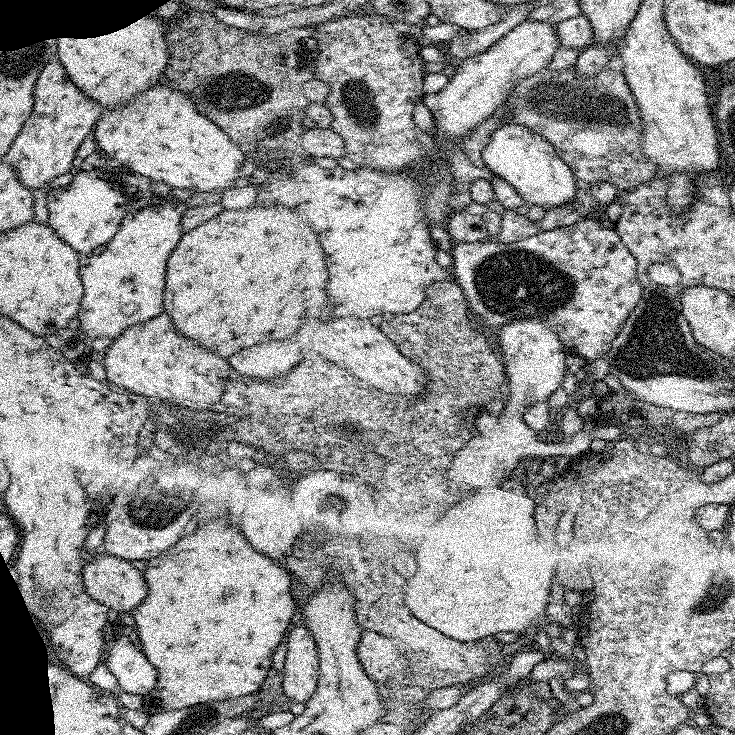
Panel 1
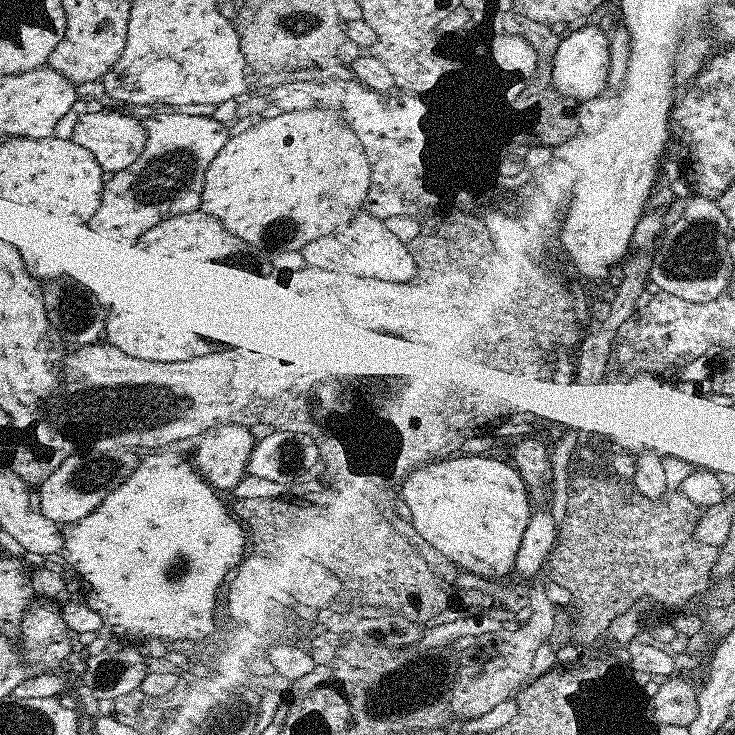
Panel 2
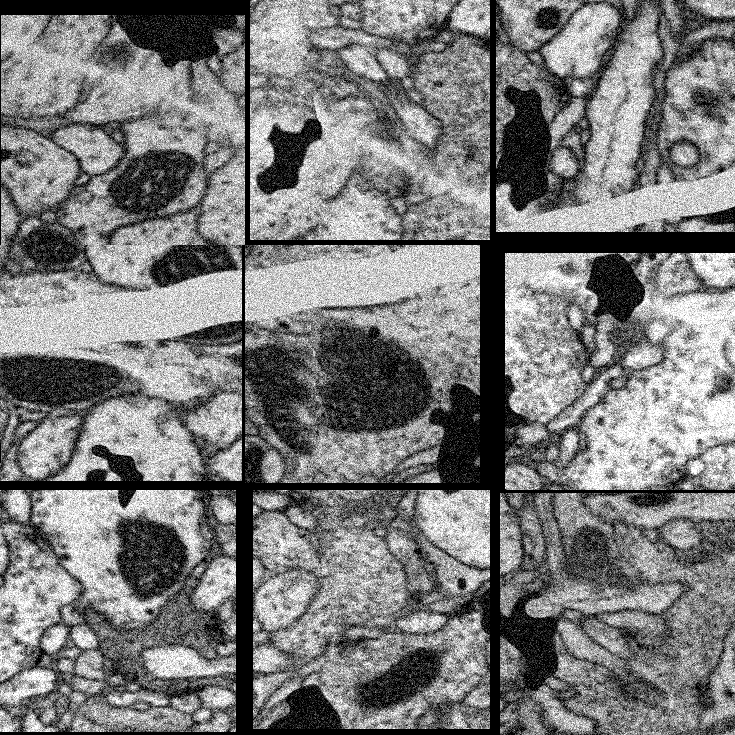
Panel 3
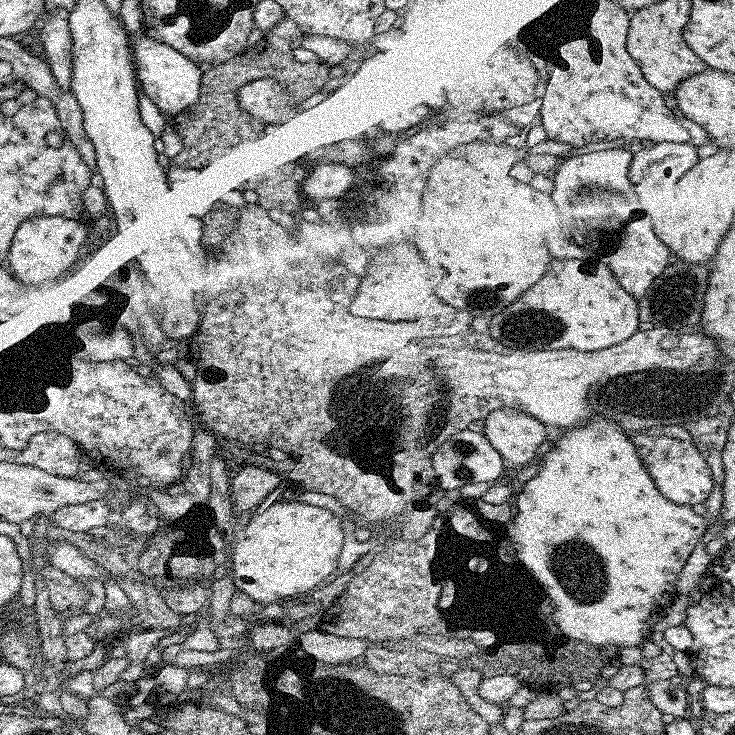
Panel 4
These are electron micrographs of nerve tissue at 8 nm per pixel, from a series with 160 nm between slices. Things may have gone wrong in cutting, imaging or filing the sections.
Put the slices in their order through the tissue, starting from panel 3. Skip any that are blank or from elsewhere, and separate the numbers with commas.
3, 4, 2, 1

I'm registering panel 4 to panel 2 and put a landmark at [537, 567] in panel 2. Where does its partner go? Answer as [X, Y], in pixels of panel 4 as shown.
[229, 606]

